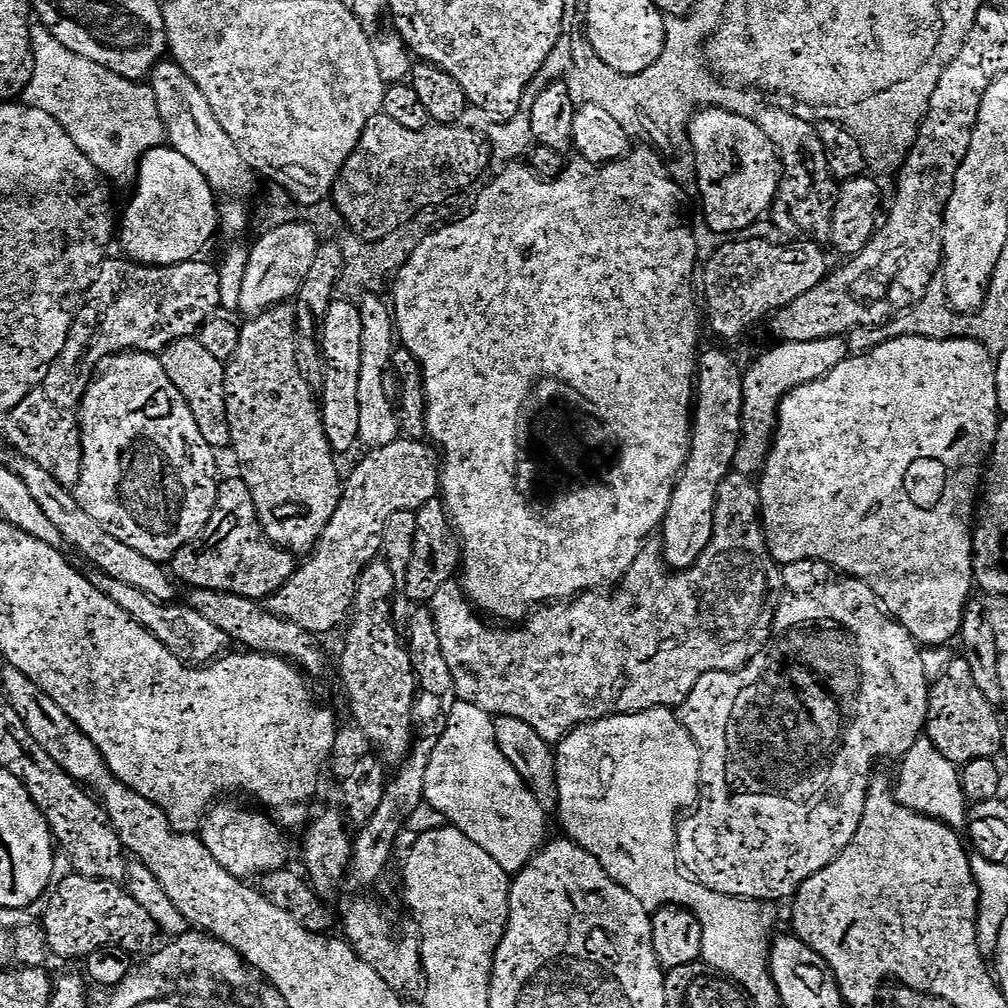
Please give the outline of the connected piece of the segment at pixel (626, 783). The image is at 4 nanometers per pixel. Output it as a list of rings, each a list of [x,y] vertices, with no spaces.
[[[651,708],[650,710],[642,710],[641,712],[631,712],[630,714],[622,714],[621,716],[607,716],[601,720],[592,720],[589,724],[580,724],[575,730],[568,733],[559,744],[554,748],[556,754],[556,777],[558,778],[558,813],[560,812],[560,820],[564,823],[567,839],[573,840],[575,844],[581,844],[590,854],[594,854],[594,858],[600,860],[600,864],[606,870],[606,874],[610,874],[610,878],[614,878],[614,882],[621,884],[626,890],[630,890],[630,894],[634,894],[634,898],[638,898],[638,902],[642,902],[642,906],[649,910],[663,908],[665,904],[680,904],[684,908],[690,909],[698,918],[698,922],[702,922],[702,960],[717,972],[723,974],[733,984],[739,986],[749,997],[761,996],[764,1000],[777,999],[776,987],[772,981],[772,975],[768,969],[768,949],[770,941],[773,939],[772,932],[772,912],[767,903],[762,900],[743,900],[737,896],[727,896],[726,894],[718,894],[711,892],[706,886],[702,886],[698,881],[693,880],[691,876],[685,874],[678,867],[678,857],[676,854],[676,833],[669,830],[664,832],[664,812],[672,812],[676,808],[676,800],[672,796],[660,796],[660,792],[656,789],[656,780],[676,780],[680,776],[680,767],[687,760],[695,761],[698,753],[696,744],[690,738],[688,731],[684,729],[680,722],[680,717],[671,708]]]

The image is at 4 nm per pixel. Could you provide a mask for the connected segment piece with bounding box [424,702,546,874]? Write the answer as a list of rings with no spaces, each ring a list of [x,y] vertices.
[[[458,702],[448,715],[448,725],[426,770],[424,798],[427,807],[441,812],[451,827],[482,846],[506,873],[523,870],[545,843],[545,808],[498,750],[493,717],[473,704]]]

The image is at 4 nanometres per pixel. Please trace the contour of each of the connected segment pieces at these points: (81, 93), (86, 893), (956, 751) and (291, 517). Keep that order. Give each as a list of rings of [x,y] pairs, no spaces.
[[[39,22],[33,23],[31,29],[34,70],[22,93],[23,103],[29,108],[46,110],[46,114],[74,138],[74,146],[78,146],[109,181],[124,175],[135,177],[140,159],[166,140],[151,87],[138,80],[122,78],[106,70],[106,66],[98,66],[98,62],[66,50]]]
[[[71,874],[60,884],[55,885],[54,891],[47,897],[47,900],[48,905],[44,908],[42,927],[49,953],[53,957],[61,956],[64,960],[76,960],[79,956],[80,959],[87,958],[94,950],[111,944],[117,944],[122,950],[133,954],[144,951],[147,953],[157,943],[155,942],[156,936],[158,937],[157,922],[150,918],[150,914],[134,900],[128,893],[128,889],[115,880],[95,880]]]
[[[953,658],[946,666],[944,673],[931,681],[926,738],[935,746],[938,754],[942,754],[942,758],[946,758],[951,764],[957,766],[969,764],[978,758],[999,757],[1002,746],[1002,730],[1000,729],[1002,720],[1001,717],[996,717],[996,711],[998,711],[997,705],[990,703],[982,694],[982,690],[978,690],[978,685],[970,674],[970,666],[966,666],[962,658]]]
[[[279,304],[276,308],[266,310],[262,314],[251,317],[240,329],[240,337],[238,338],[238,350],[234,354],[234,358],[227,361],[224,370],[224,385],[226,386],[226,394],[228,395],[228,424],[232,428],[232,444],[236,448],[236,460],[240,463],[239,479],[246,482],[246,486],[250,490],[250,494],[254,498],[254,506],[256,513],[260,519],[260,525],[264,528],[264,533],[271,538],[273,544],[278,548],[283,548],[285,552],[293,554],[311,553],[317,542],[320,540],[322,530],[326,530],[326,522],[330,522],[330,518],[334,514],[334,510],[338,510],[338,502],[340,501],[340,493],[342,491],[342,472],[336,469],[337,457],[334,455],[328,439],[324,433],[324,427],[320,421],[320,405],[318,403],[317,393],[306,382],[306,378],[300,369],[300,363],[296,357],[296,310],[295,307],[288,304]]]

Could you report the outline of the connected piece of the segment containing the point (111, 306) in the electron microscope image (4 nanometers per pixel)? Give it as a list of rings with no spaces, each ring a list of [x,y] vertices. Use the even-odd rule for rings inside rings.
[[[108,258],[101,263],[94,279],[87,285],[82,303],[72,318],[70,334],[62,354],[58,354],[39,386],[26,394],[22,403],[2,420],[4,436],[20,451],[19,455],[42,466],[42,470],[46,470],[50,478],[54,478],[63,488],[69,490],[75,489],[82,474],[80,404],[101,365],[122,352],[159,354],[174,342],[195,337],[207,320],[217,315],[220,308],[220,273],[213,265],[211,268],[204,258],[161,268],[151,264],[137,264],[127,258],[119,259]]]

